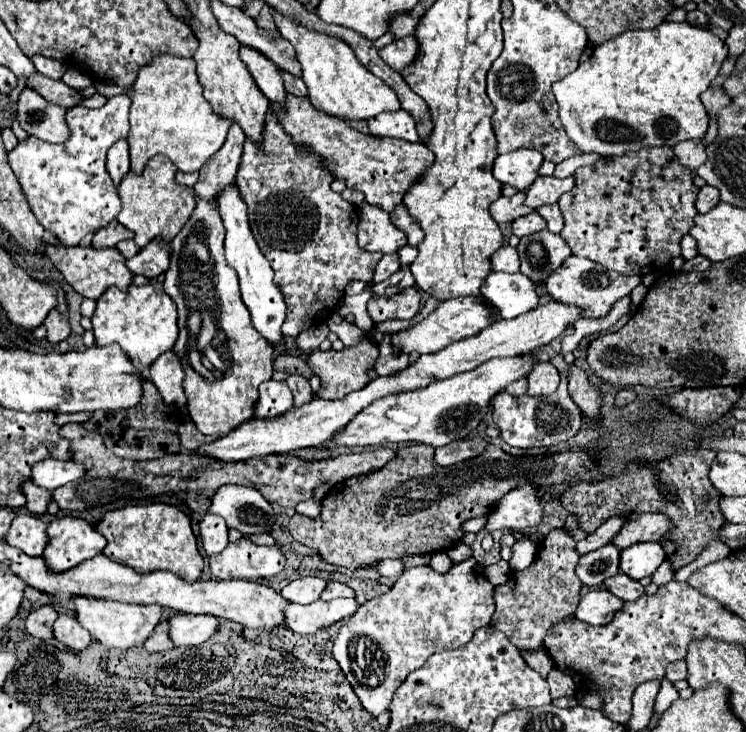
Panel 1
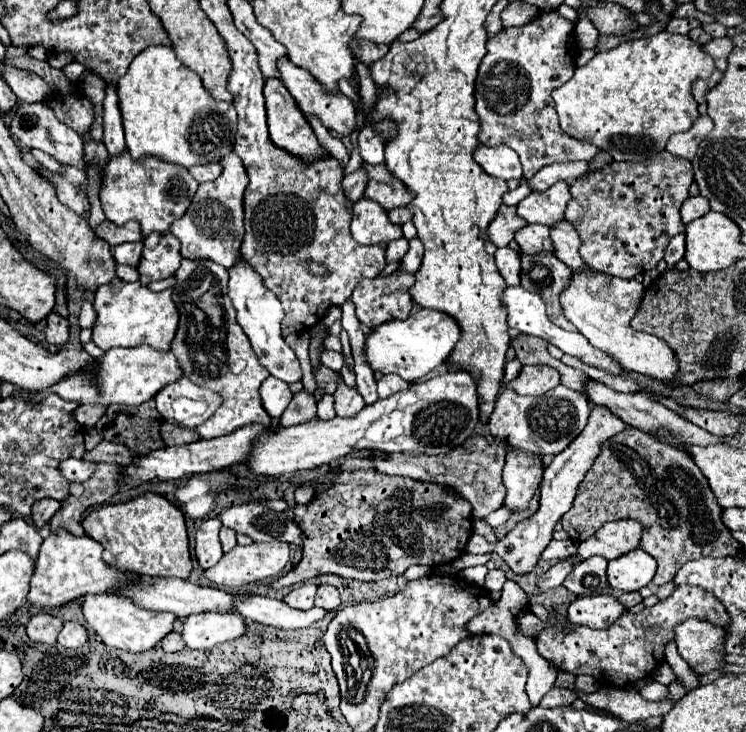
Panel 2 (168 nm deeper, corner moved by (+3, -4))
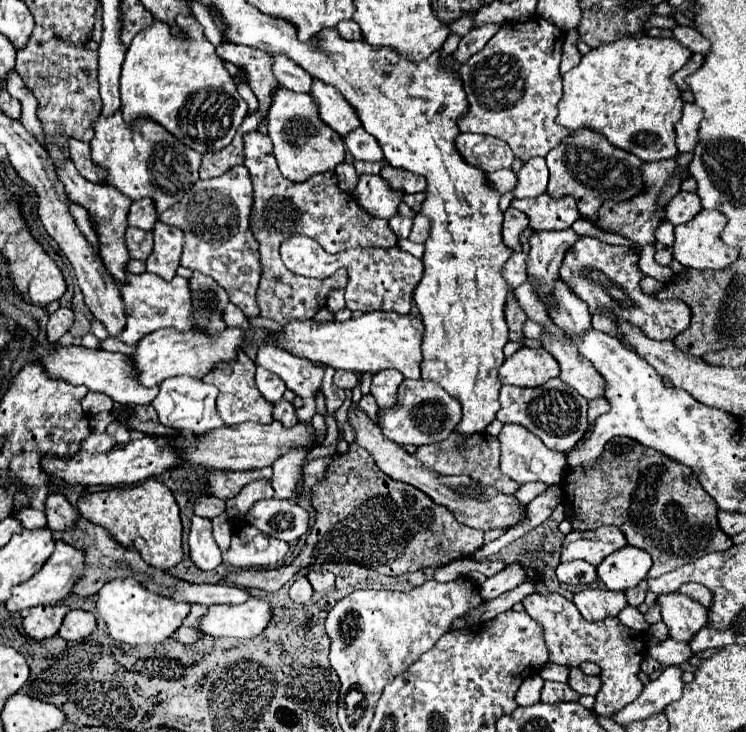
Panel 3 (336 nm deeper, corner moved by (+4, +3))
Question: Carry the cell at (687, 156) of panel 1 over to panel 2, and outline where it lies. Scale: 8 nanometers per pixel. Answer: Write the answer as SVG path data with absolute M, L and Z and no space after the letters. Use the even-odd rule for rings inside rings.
M699 116L697 122L693 122L693 126L689 130L675 134L667 142L667 152L671 152L673 156L691 160L697 154L699 144L703 142L703 138L709 134L711 128L713 128L713 120L709 116Z

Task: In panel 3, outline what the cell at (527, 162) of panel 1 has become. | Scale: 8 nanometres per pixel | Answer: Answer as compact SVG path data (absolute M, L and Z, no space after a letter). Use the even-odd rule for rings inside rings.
M460 133L456 139L456 149L460 155L480 169L498 171L510 169L514 163L514 153L502 139L480 133Z

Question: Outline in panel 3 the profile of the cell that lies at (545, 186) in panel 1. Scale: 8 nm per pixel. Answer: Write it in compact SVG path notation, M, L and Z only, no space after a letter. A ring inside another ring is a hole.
M548 193L532 199L514 199L512 207L520 209L530 219L530 229L534 231L556 231L556 229L568 229L578 219L576 201L568 199L552 199Z

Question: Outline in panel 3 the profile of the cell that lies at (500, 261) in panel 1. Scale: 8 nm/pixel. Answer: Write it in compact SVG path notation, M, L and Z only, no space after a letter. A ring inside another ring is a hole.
M512 251L510 259L504 265L504 279L510 285L510 289L514 289L520 283L526 283L526 253L524 251Z

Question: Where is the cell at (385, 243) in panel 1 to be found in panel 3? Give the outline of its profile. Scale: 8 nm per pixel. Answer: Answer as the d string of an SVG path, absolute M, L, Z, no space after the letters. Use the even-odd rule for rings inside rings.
M362 175L354 189L356 203L372 217L392 219L402 199L400 191L388 191L388 183L380 175Z

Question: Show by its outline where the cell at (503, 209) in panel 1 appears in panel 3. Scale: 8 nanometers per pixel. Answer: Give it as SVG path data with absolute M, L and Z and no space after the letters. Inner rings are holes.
M508 207L504 211L504 223L502 223L502 239L504 243L510 247L510 249L520 249L520 241L518 241L518 235L528 227L528 217L514 209L514 207Z

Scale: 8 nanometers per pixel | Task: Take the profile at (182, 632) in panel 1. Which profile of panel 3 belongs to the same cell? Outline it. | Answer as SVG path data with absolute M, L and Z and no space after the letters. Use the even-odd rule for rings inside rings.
M254 597L242 605L212 605L200 621L200 633L212 637L252 639L264 631L270 617L270 605Z

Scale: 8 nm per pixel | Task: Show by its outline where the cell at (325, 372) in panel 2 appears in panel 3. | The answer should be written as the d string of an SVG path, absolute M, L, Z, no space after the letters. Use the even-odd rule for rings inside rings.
M336 371L336 375L334 375L334 385L338 385L340 389L352 389L352 387L356 387L358 385L358 381L360 381L360 373L350 373L350 371Z

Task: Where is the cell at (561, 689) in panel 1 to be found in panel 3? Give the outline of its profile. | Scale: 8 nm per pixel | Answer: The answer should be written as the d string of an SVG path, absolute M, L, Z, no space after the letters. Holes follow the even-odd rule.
M546 681L542 689L542 701L544 703L560 703L560 701L578 701L578 693L568 683L556 683Z

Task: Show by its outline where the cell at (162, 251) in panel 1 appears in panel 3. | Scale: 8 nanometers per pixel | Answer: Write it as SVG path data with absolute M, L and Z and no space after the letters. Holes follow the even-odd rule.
M158 221L152 229L154 235L154 249L146 259L146 271L170 281L180 265L182 253L182 231L178 227L164 225Z

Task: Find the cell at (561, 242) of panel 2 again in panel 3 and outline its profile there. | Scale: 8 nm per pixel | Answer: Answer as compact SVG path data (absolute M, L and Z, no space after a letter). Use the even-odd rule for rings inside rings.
M580 237L568 249L560 267L560 277L570 285L570 289L580 299L588 303L590 313L592 313L592 327L608 335L618 337L614 331L614 323L608 317L598 315L598 307L610 307L612 311L616 311L618 317L640 327L648 337L656 341L674 339L690 323L688 305L684 305L682 301L672 301L672 299L658 301L658 299L652 299L652 295L644 295L640 291L638 283L642 279L642 273L638 271L638 255L630 255L626 247L608 245L594 237Z

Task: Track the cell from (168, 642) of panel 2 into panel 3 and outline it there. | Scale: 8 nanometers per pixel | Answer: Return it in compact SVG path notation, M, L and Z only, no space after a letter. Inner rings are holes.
M180 627L176 633L174 633L174 639L180 641L180 643L194 643L198 639L198 631L192 629L192 627Z

